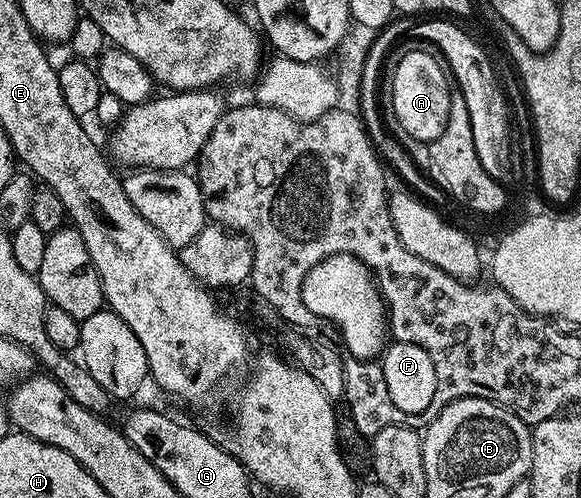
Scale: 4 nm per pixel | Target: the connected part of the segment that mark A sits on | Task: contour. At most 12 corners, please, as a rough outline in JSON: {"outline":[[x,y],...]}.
{"outline":[[415,50],[392,65],[407,134],[439,138],[451,107],[439,62]]}

